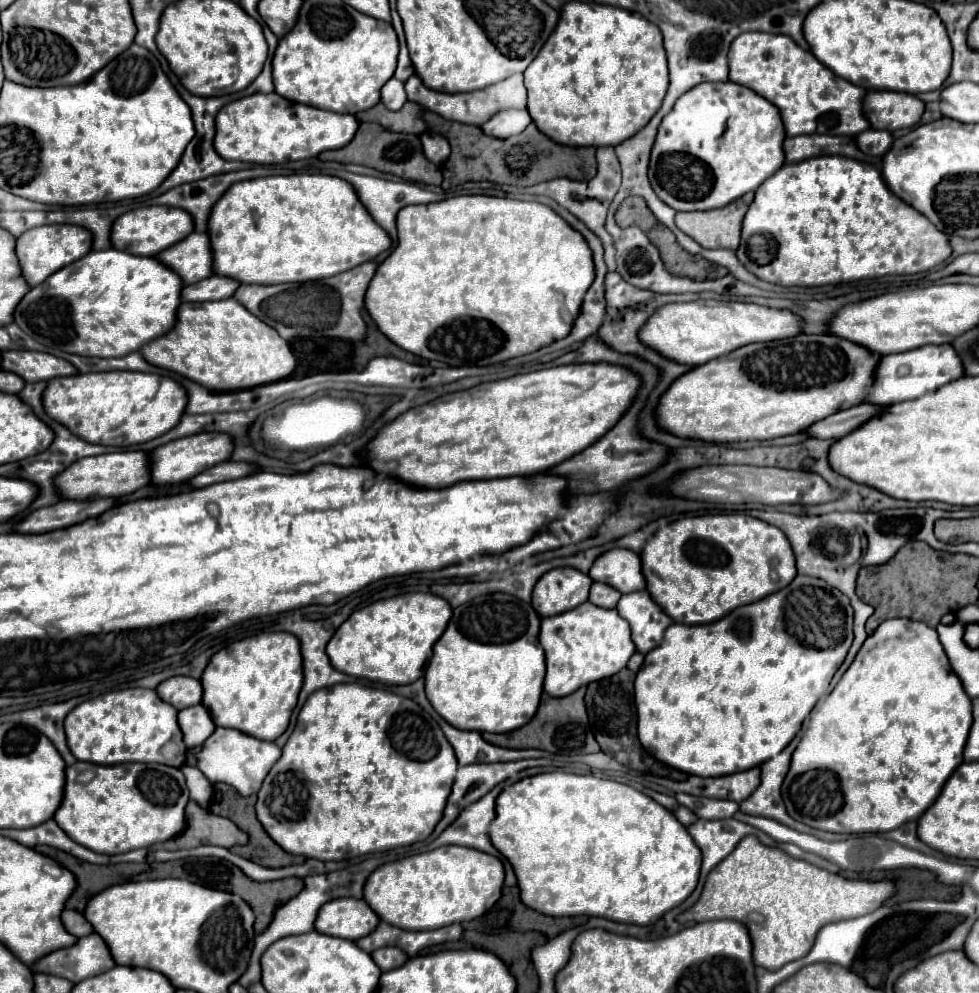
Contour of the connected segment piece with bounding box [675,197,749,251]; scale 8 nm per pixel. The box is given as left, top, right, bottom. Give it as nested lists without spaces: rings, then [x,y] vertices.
[[[745,197],[729,203],[727,207],[697,213],[677,213],[677,227],[701,243],[705,249],[737,249],[741,237],[741,223],[747,213],[749,201]]]

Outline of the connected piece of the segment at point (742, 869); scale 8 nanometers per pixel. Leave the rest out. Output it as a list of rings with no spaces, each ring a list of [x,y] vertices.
[[[747,835],[727,859],[709,871],[699,901],[681,913],[677,921],[741,921],[753,941],[755,965],[773,971],[807,955],[823,925],[867,915],[889,899],[893,891],[895,885],[891,881],[851,881],[807,861],[793,859],[781,849],[765,847],[757,837]]]

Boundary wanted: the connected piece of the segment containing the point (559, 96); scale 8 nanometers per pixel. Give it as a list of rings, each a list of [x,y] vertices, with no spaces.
[[[567,3],[561,9],[561,19],[557,23],[557,27],[553,29],[553,35],[549,35],[549,39],[545,41],[545,47],[541,47],[541,51],[537,53],[537,59],[533,59],[533,63],[525,69],[525,87],[527,87],[527,111],[533,119],[533,123],[537,125],[537,129],[545,135],[549,135],[549,139],[553,139],[559,145],[569,145],[569,147],[599,147],[599,145],[617,145],[629,137],[633,137],[637,131],[641,131],[649,119],[657,113],[657,109],[663,103],[663,97],[667,93],[669,87],[669,71],[667,71],[667,57],[665,57],[665,49],[663,49],[663,37],[661,31],[649,23],[643,15],[631,13],[627,9],[619,9],[619,7],[611,7],[611,5],[599,5],[599,3]]]

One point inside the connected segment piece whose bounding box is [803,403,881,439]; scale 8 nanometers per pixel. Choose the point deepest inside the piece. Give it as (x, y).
(844, 422)

